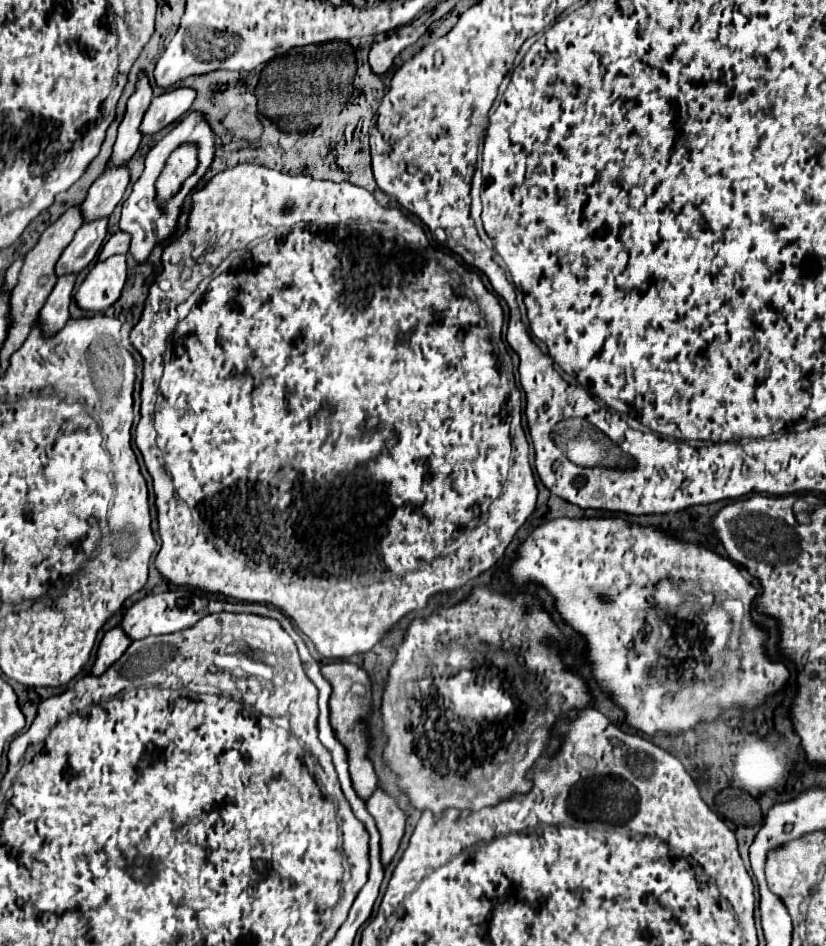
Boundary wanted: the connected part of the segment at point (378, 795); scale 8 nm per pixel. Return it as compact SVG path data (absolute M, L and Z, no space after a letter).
M381 785L373 791L373 795L367 799L367 811L375 817L377 829L381 833L381 859L383 865L389 865L393 855L399 849L407 813L399 809L397 799L393 799Z

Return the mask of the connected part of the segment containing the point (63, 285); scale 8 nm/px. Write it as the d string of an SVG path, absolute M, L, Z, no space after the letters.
M69 273L69 277L59 277L55 289L51 291L47 303L43 305L39 317L45 327L45 333L59 331L65 321L69 319L69 303L71 303L71 291L75 285L75 275Z

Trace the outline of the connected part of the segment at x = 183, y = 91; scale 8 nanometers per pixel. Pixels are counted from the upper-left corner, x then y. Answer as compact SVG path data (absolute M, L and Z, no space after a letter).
M177 87L155 97L143 117L141 133L157 133L173 121L181 119L191 109L195 91L191 87Z

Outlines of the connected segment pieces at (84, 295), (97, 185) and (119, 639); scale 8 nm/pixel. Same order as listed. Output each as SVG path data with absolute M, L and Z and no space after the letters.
M113 255L105 261L97 261L81 283L75 299L85 311L105 311L119 299L119 293L127 279L125 255Z
M127 163L107 167L103 171L103 175L91 185L87 199L81 203L81 213L85 215L85 221L111 215L129 185L129 175L131 173Z
M115 627L111 631L105 633L101 645L99 645L99 651L97 651L97 661L91 669L93 675L101 675L105 673L125 651L127 647L131 645L131 637L121 629L121 627Z

